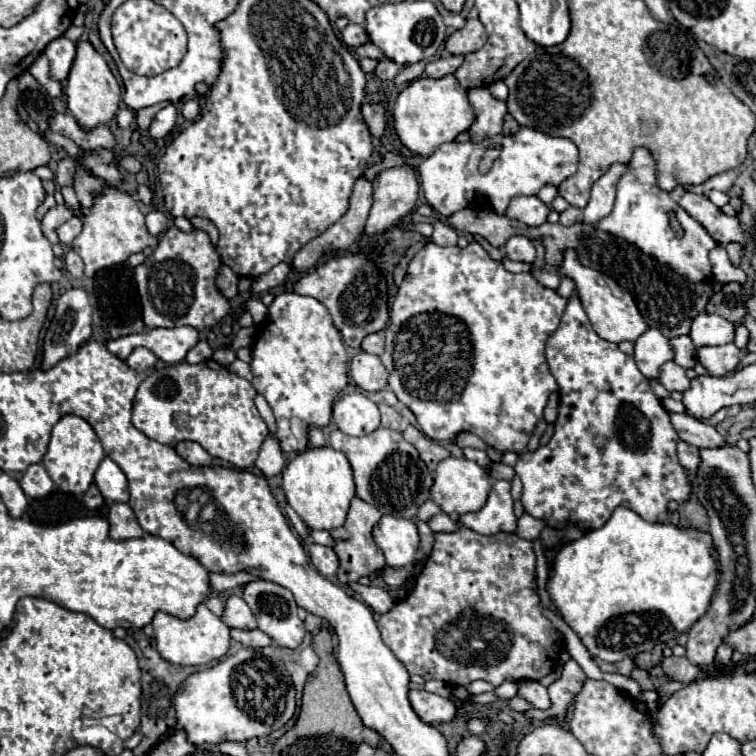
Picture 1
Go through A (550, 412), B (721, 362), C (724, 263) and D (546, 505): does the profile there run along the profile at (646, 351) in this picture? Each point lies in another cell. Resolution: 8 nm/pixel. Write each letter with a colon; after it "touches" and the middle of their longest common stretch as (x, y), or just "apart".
A: apart
B: apart
C: apart
D: touches (639, 369)

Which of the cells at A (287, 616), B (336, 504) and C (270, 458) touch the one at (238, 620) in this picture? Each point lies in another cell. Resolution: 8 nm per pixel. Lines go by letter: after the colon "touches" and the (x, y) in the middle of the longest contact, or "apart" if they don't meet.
A: touches (249, 608)
B: apart
C: apart

